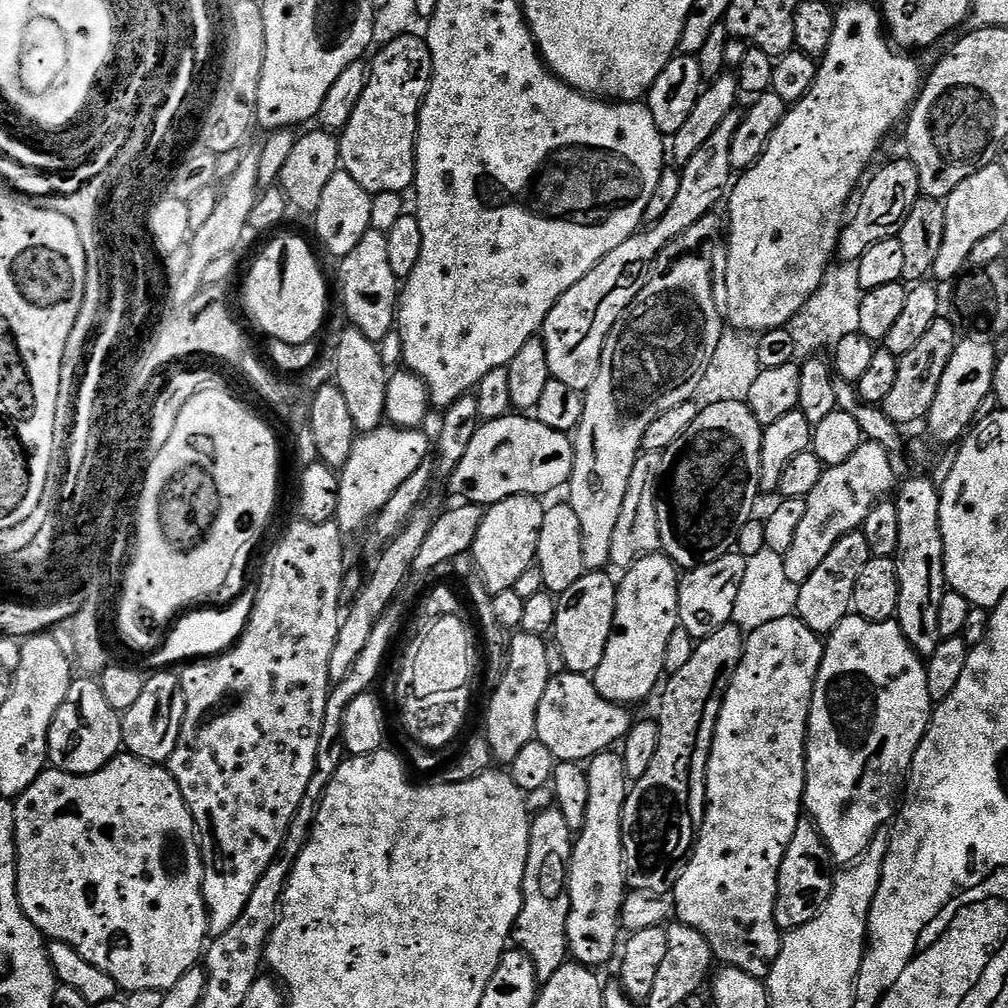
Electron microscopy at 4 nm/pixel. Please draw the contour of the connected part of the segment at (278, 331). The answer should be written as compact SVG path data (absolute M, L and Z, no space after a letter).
M280 236L270 241L248 272L248 281L244 284L244 304L256 319L257 326L265 332L265 337L295 344L316 340L324 324L324 315L328 312L328 284L320 273L320 264L311 246L300 236Z

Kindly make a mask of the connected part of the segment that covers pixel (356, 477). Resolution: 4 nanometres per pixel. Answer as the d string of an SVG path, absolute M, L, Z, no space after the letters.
M381 426L375 428L373 432L357 435L354 450L350 450L350 458L346 458L344 467L338 472L340 489L338 490L335 521L336 525L340 527L340 531L351 534L351 532L358 531L364 523L367 525L375 518L382 510L382 506L386 506L386 502L390 502L394 490L398 490L398 486L402 486L402 482L406 482L406 478L410 478L410 474L414 474L414 470L418 470L418 466L422 466L422 462L429 459L428 448L430 452L430 436L428 440L427 434L420 428Z

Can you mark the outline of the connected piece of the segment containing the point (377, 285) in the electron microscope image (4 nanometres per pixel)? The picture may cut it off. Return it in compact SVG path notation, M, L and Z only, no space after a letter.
M369 228L366 234L362 234L362 242L358 242L358 246L339 261L340 296L344 299L347 323L377 342L383 342L391 332L393 335L397 327L398 301L402 291L394 270L390 270L387 237L387 232Z

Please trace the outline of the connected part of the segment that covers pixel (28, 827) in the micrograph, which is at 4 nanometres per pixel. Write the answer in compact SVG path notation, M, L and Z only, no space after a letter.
M121 754L115 756L102 770L85 776L75 776L69 772L59 770L46 770L19 796L14 807L16 809L16 893L18 894L18 902L22 906L26 918L30 918L30 922L34 922L36 929L44 933L49 941L61 940L70 946L74 946L74 950L78 950L78 954L82 954L82 958L86 958L86 962L94 962L94 966L98 966L98 970L106 970L106 974L110 974L110 978L114 978L117 989L124 994L137 992L138 990L158 990L165 993L170 986L174 986L174 982L178 982L178 978L182 978L182 974L186 974L186 970L197 967L201 963L206 951L206 941L210 936L208 911L204 905L204 863L200 857L200 841L196 835L196 823L182 798L182 790L178 786L178 782L174 782L174 778L169 774L167 767L159 764L147 764L145 760L139 760L138 757L131 754Z

